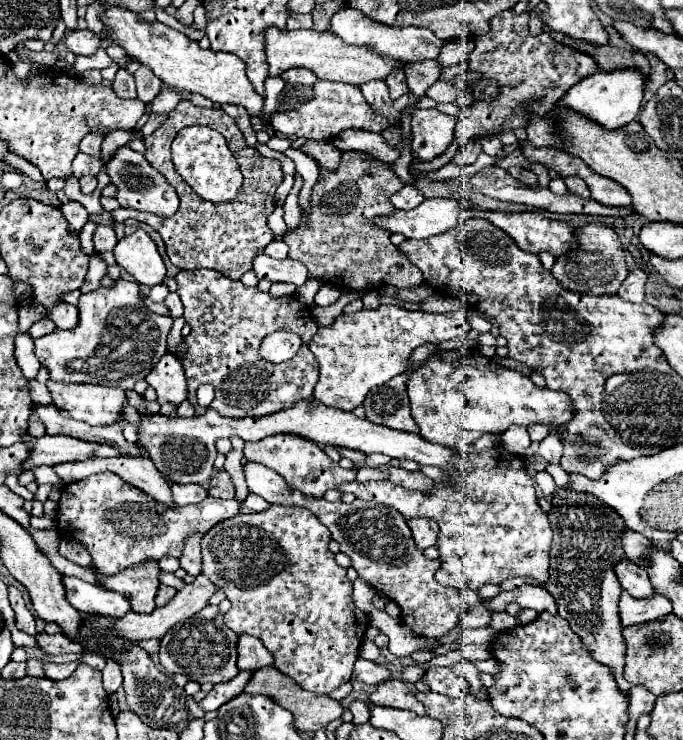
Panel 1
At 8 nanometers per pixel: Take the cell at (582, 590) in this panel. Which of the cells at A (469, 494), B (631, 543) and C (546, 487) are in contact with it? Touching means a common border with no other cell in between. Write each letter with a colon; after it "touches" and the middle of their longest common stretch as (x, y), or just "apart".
A: touches (550, 549)
B: touches (622, 544)
C: touches (553, 495)

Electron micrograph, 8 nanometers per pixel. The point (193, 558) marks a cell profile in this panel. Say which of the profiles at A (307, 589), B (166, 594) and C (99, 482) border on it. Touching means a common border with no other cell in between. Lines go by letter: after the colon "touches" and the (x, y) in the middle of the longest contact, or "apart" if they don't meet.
A: touches (201, 554)
B: apart
C: touches (185, 541)

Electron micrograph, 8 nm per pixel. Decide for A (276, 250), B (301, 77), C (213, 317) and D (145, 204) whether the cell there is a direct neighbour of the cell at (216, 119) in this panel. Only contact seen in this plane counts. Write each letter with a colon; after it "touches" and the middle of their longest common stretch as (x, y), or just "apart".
A: touches (267, 244)
B: apart
C: touches (212, 269)
D: touches (152, 212)

